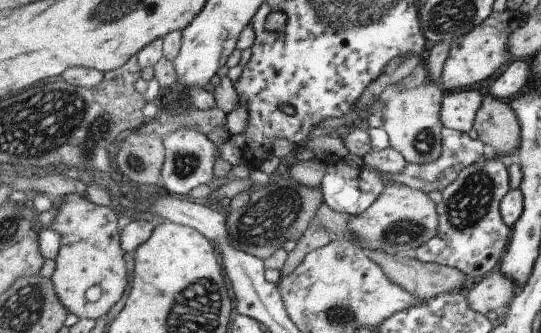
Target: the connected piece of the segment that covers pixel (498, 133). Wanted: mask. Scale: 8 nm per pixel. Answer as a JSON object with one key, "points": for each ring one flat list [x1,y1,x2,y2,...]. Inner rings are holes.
{"points":[[486,95,474,129,486,145,486,158,500,155,506,163,513,160,519,146,519,125,509,102]]}

